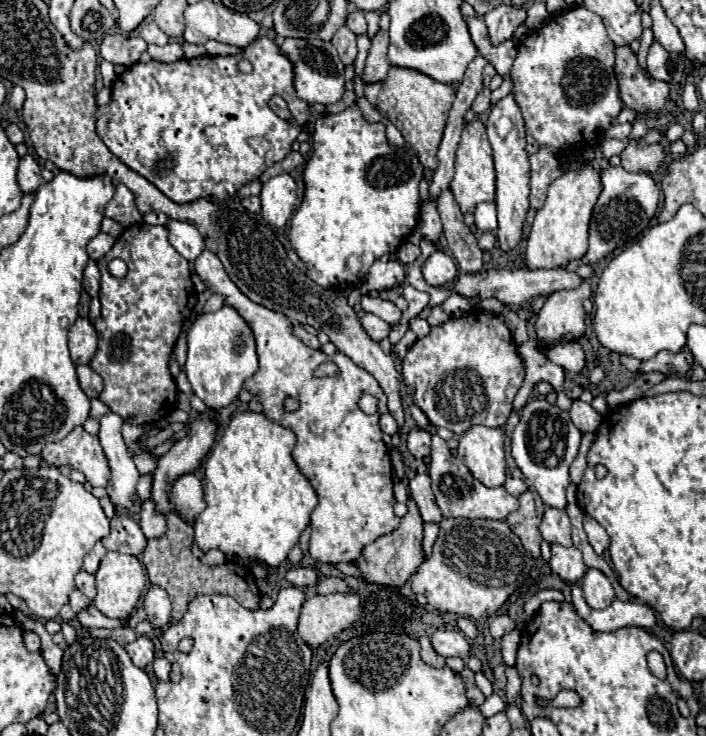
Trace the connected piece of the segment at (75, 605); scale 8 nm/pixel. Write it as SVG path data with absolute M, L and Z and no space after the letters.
M76 588L76 590L70 594L70 606L72 606L74 612L80 612L80 610L84 610L84 608L90 606L90 600Z

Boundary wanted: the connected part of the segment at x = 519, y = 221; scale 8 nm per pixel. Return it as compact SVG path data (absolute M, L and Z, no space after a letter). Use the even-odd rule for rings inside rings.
M510 92L506 98L496 102L488 112L486 120L488 140L494 150L494 166L496 166L496 208L498 208L498 244L504 252L512 250L520 236L526 212L530 208L530 156L526 152L526 130L520 106L516 104L514 94Z

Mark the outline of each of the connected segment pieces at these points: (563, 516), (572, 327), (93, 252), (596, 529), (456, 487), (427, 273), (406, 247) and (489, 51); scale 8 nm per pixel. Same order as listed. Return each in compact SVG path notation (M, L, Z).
M546 506L542 524L540 524L542 538L550 544L562 544L562 546L572 546L570 540L570 520L564 508L552 508Z
M584 280L574 290L552 292L536 316L536 334L542 342L552 344L558 338L578 340L584 334L582 300L590 298L590 284Z
M104 232L96 234L96 236L88 242L88 246L86 246L88 256L94 258L94 260L100 260L100 258L102 258L110 248L112 248L114 242L116 242L116 240L114 240L110 234L104 234Z
M588 514L584 516L584 530L588 534L588 542L592 544L594 552L602 556L608 550L608 546L610 546L610 538L608 538L606 530L592 516L588 516Z
M432 432L432 462L430 462L430 478L432 478L432 492L436 498L438 508L442 510L444 518L484 518L484 520L506 520L510 512L518 508L518 500L510 496L502 486L500 488L486 488L480 484L470 470L464 466L462 460L450 454L446 442Z
M436 250L432 256L424 260L422 276L430 286L446 286L458 276L458 268L448 254L444 254L442 250Z
M404 242L400 248L398 248L398 252L396 252L396 256L398 256L398 260L402 262L402 264L414 264L414 260L420 256L420 248L416 246L416 244L412 244L412 242Z
M466 18L468 22L468 30L470 30L470 36L472 36L472 42L476 44L478 52L486 58L486 60L492 60L490 64L496 68L496 72L502 76L502 78L508 78L510 76L510 68L512 68L512 62L516 58L516 44L512 40L506 40L502 44L492 44L488 32L486 32L486 24L482 22L482 18Z

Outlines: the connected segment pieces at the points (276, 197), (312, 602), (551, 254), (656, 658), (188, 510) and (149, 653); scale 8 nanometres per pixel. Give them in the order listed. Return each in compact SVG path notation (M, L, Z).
M290 174L274 176L262 184L260 200L262 218L272 226L282 228L296 208L296 182L290 178Z
M316 594L302 606L298 634L308 646L320 646L358 620L360 598L356 594Z
M592 166L566 170L548 188L548 198L538 210L526 244L526 264L530 270L560 268L572 260L578 260L588 250L588 226L592 208L602 192L602 182Z
M651 651L647 655L647 662L650 671L660 679L666 678L666 666L664 659L657 651Z
M182 474L172 482L170 488L172 500L180 508L182 516L192 522L204 508L204 494L202 494L202 484L194 474Z
M138 636L132 644L126 646L126 652L130 654L132 662L138 668L146 668L154 660L154 644L152 644L152 640L148 636Z

